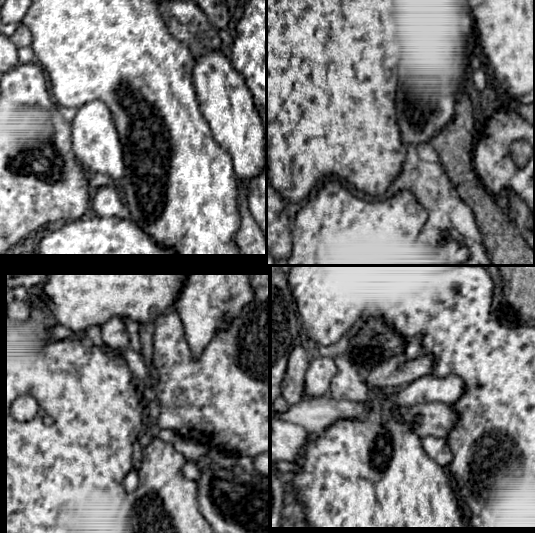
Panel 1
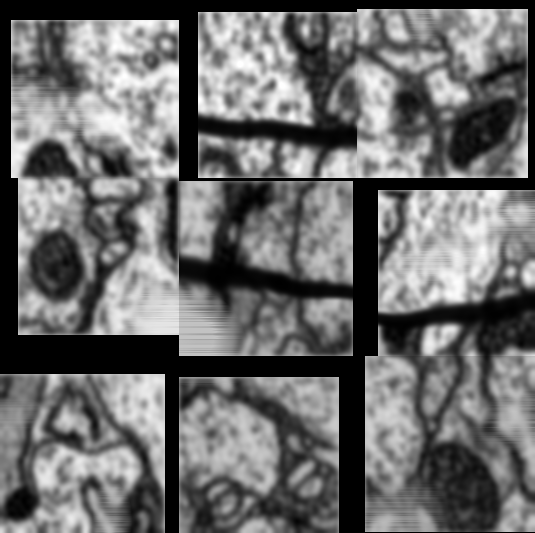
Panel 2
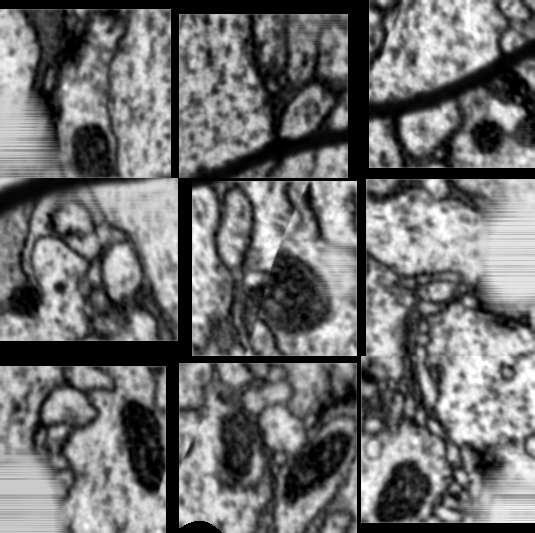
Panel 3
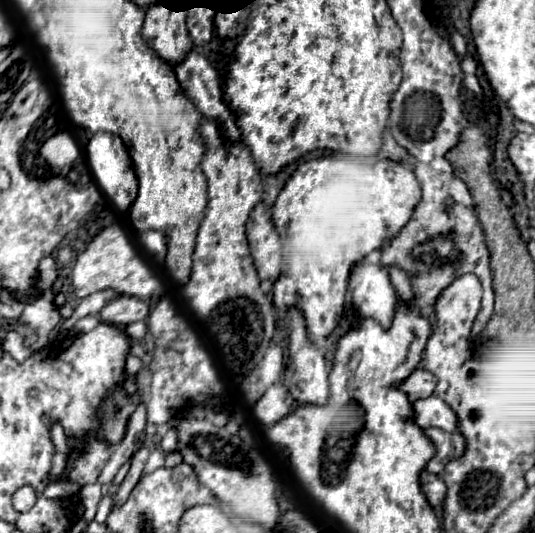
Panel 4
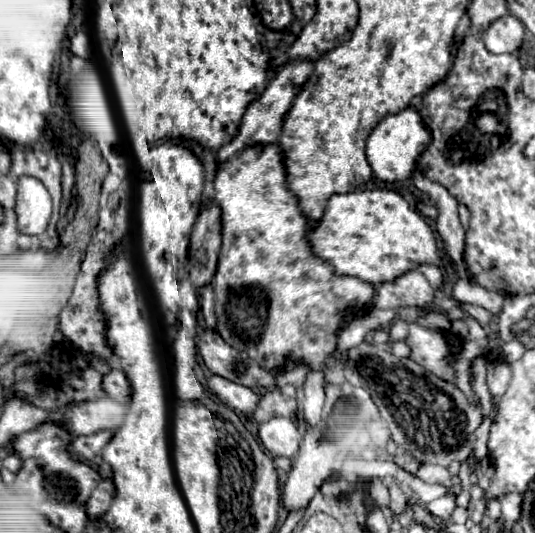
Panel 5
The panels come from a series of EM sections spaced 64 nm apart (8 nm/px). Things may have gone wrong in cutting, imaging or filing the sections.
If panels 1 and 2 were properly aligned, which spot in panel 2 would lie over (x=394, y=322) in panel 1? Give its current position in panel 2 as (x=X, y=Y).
(x=126, y=503)

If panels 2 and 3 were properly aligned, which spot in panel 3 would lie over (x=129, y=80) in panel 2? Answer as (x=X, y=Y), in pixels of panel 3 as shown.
(x=486, y=386)

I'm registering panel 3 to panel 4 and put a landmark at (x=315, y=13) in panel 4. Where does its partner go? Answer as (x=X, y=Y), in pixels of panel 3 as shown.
(x=194, y=58)

